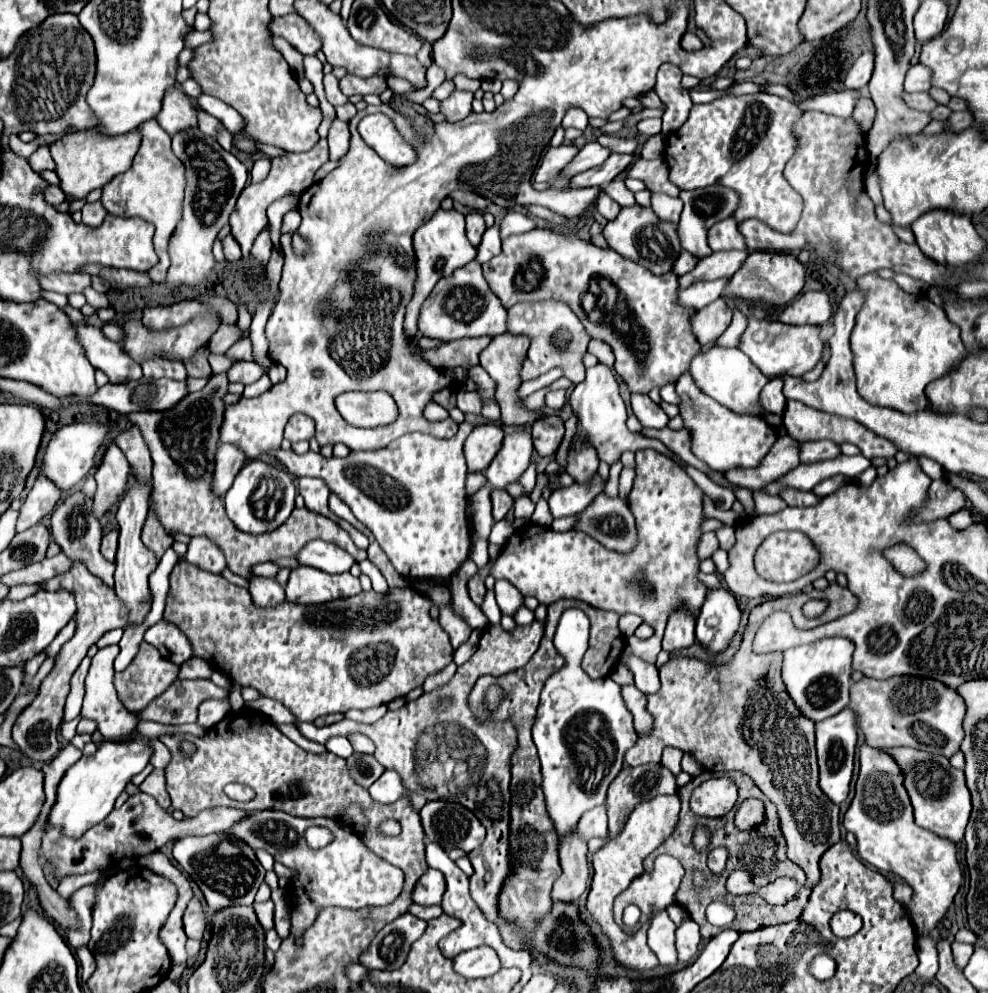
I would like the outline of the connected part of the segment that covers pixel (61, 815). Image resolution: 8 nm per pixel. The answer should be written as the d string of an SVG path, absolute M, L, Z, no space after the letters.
M133 732L129 740L119 742L103 742L95 754L81 756L63 776L59 788L57 788L57 802L51 808L47 826L61 826L63 832L71 838L81 836L87 828L99 824L107 818L107 814L113 810L117 796L125 790L125 786L131 782L135 774L139 774L153 754L153 748L147 738L143 738L139 732Z

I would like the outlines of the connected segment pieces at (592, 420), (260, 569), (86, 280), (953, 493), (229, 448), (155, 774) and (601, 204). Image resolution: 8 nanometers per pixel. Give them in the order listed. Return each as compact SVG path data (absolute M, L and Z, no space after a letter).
M597 364L593 368L587 368L587 376L581 384L575 386L575 390L569 396L569 404L573 408L573 412L579 418L579 428L585 430L587 434L587 444L593 446L599 454L599 460L607 462L607 464L615 464L619 462L621 454L625 450L631 448L652 448L677 464L684 462L673 452L671 452L661 441L653 438L645 438L641 434L633 434L625 420L627 420L627 410L625 410L625 402L619 396L619 384L615 380L615 374L611 368L607 368L605 364Z
M265 562L265 564L257 564L253 566L253 574L255 576L265 576L265 578L275 578L279 574L279 566L273 562Z
M75 274L75 276L47 276L43 280L43 290L53 290L63 296L69 294L83 294L85 288L91 286L89 274Z
M945 478L933 480L929 488L929 500L927 508L919 512L919 520L937 520L937 518L949 518L951 514L963 510L967 504L967 496L963 490L951 486Z
M221 444L215 454L215 492L225 494L245 462L247 456L237 448L237 444Z
M153 770L145 782L139 786L141 792L153 796L161 808L169 808L171 802L169 802L169 794L165 790L165 776L163 776L163 770Z
M601 194L601 196L599 196L595 208L597 208L597 212L599 212L605 220L613 220L613 218L619 214L619 210L621 210L621 206L619 206L615 200L611 200L607 194Z

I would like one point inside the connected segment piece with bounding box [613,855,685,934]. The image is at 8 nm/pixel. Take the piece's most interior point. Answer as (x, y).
(647, 890)

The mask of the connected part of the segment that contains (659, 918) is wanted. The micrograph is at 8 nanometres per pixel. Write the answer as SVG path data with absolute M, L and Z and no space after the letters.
M665 910L653 916L651 928L647 932L649 936L649 948L655 952L659 962L663 966L671 966L677 962L677 950L675 950L675 922L669 918Z

